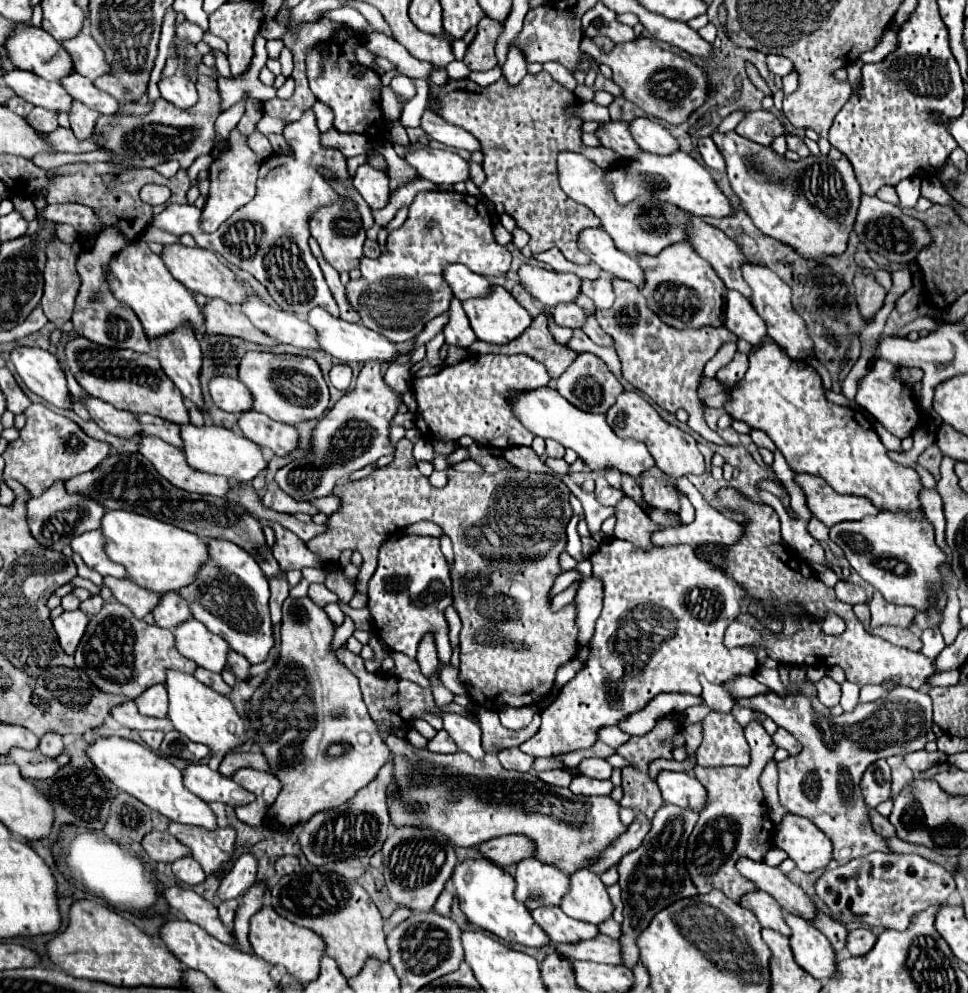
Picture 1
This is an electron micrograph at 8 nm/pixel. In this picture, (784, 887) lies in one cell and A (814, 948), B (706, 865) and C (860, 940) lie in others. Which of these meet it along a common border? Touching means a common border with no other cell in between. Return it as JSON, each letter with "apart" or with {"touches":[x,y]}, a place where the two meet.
{"A":{"touches":[799,916]},"B":{"touches":[742,874]},"C":"apart"}

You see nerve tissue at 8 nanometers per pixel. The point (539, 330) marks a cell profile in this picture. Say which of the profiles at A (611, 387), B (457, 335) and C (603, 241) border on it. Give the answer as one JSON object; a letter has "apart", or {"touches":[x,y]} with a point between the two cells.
{"A":{"touches":[567,368]},"B":{"touches":[472,344]},"C":"apart"}

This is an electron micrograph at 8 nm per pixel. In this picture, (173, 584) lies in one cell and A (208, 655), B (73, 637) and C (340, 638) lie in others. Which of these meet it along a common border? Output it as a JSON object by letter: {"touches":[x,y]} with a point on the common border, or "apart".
{"A":"apart","B":"apart","C":"apart"}

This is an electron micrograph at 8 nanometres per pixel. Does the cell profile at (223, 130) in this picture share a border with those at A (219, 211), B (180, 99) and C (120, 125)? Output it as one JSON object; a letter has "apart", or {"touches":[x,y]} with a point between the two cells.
{"A":{"touches":[230,133]},"B":"apart","C":{"touches":[214,129]}}

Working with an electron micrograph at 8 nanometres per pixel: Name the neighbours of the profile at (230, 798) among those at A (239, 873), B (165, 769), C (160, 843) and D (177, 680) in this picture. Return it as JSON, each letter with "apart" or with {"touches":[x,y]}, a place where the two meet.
{"A":"apart","B":{"touches":[191,790]},"C":"apart","D":{"touches":[212,768]}}

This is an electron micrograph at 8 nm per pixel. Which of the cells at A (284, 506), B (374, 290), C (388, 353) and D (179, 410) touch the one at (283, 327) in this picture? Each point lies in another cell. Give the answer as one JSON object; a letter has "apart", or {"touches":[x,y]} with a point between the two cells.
{"A":"apart","B":"apart","C":{"touches":[315,331]},"D":"apart"}

